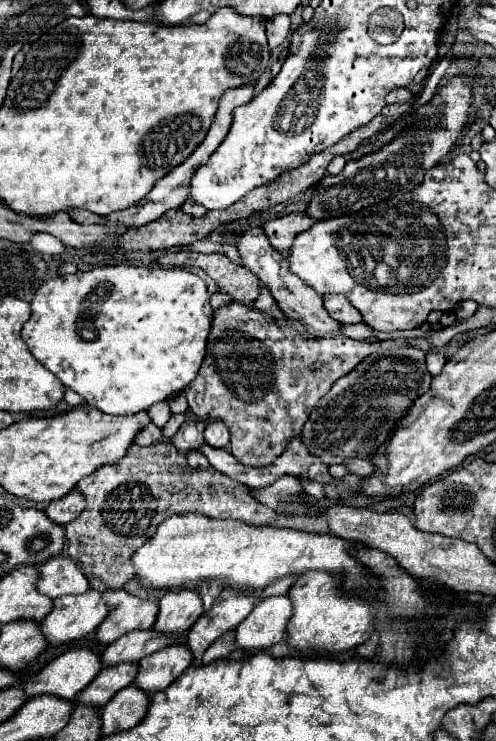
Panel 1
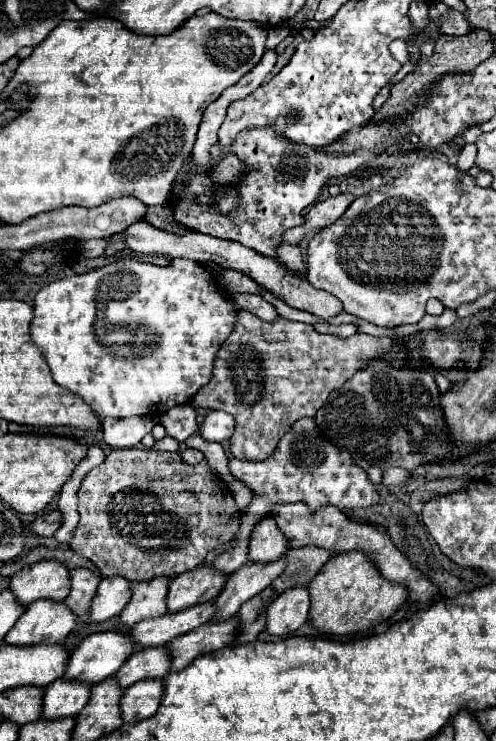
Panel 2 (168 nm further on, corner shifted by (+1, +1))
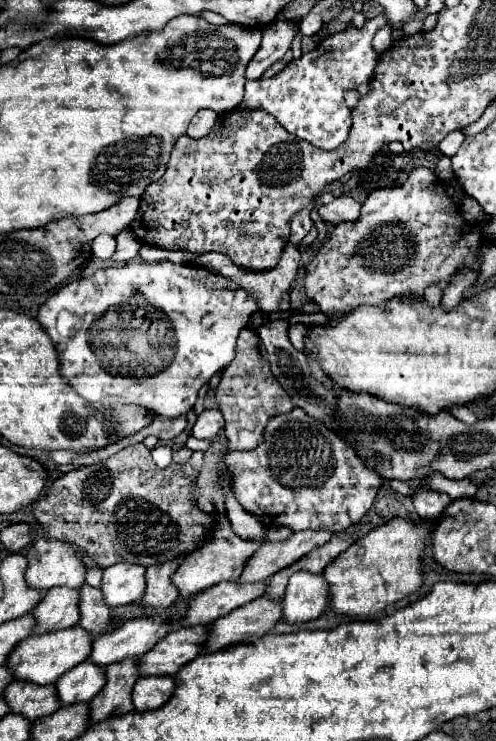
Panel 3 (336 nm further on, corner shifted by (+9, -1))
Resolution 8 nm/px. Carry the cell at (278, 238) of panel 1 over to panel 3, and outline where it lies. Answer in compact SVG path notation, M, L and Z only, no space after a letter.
M340 195L336 197L332 203L322 205L318 209L318 215L322 221L330 223L330 225L338 225L342 221L356 221L360 217L360 203L354 201L348 195Z

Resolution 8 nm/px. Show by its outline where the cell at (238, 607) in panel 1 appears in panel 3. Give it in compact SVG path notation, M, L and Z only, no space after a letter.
M302 531L302 533L294 533L292 539L286 539L286 543L266 541L246 561L238 583L266 581L276 571L296 563L302 555L306 555L314 547L326 543L330 537L332 537L330 531Z

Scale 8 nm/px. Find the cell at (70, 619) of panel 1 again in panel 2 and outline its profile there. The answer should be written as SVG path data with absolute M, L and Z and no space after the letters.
M104 577L92 601L90 619L106 621L110 617L118 617L118 613L126 607L126 601L130 601L130 589L132 583L124 577Z

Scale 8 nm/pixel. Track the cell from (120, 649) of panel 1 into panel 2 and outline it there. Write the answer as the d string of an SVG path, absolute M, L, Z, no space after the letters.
M214 601L194 605L190 609L184 609L182 613L166 613L158 619L142 621L132 627L132 639L140 647L158 647L166 645L174 637L180 637L184 633L190 633L192 629L208 623L216 615L216 605Z

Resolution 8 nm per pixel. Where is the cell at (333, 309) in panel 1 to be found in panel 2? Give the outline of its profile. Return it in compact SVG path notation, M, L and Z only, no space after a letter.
M138 221L138 223L130 225L124 233L126 233L126 247L136 251L136 253L142 253L142 255L158 253L158 255L166 255L170 259L186 257L186 259L194 259L198 263L212 261L222 269L232 269L232 271L248 275L258 285L262 285L262 289L266 289L276 299L284 301L286 305L290 305L294 309L308 311L308 313L318 315L322 319L328 319L328 317L342 313L342 303L338 303L326 291L312 289L312 285L306 281L306 275L298 277L298 273L290 273L290 269L286 269L286 265L278 265L278 261L274 261L270 257L262 257L260 253L254 253L252 249L248 249L236 241L226 241L226 239L218 239L218 237L210 237L210 235L202 235L202 233L192 233L192 231L178 235L178 233L170 233L164 229L154 229L148 221Z

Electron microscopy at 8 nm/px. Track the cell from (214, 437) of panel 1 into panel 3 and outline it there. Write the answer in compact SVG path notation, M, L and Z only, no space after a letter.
M204 409L198 415L198 419L196 419L194 427L192 427L192 435L196 439L208 439L210 441L222 429L224 429L224 417L222 417L222 413L218 409Z

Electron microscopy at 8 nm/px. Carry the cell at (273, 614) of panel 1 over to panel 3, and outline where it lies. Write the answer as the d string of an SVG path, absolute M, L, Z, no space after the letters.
M294 573L288 581L286 593L282 597L282 621L288 625L302 625L316 617L320 617L326 609L326 583L322 583L322 575L310 575L310 573Z

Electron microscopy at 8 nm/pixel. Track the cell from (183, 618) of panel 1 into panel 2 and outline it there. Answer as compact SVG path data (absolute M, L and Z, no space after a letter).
M210 563L198 565L190 569L190 573L182 573L182 577L174 577L168 591L168 611L176 613L190 605L214 601L226 585L226 579L228 575Z

